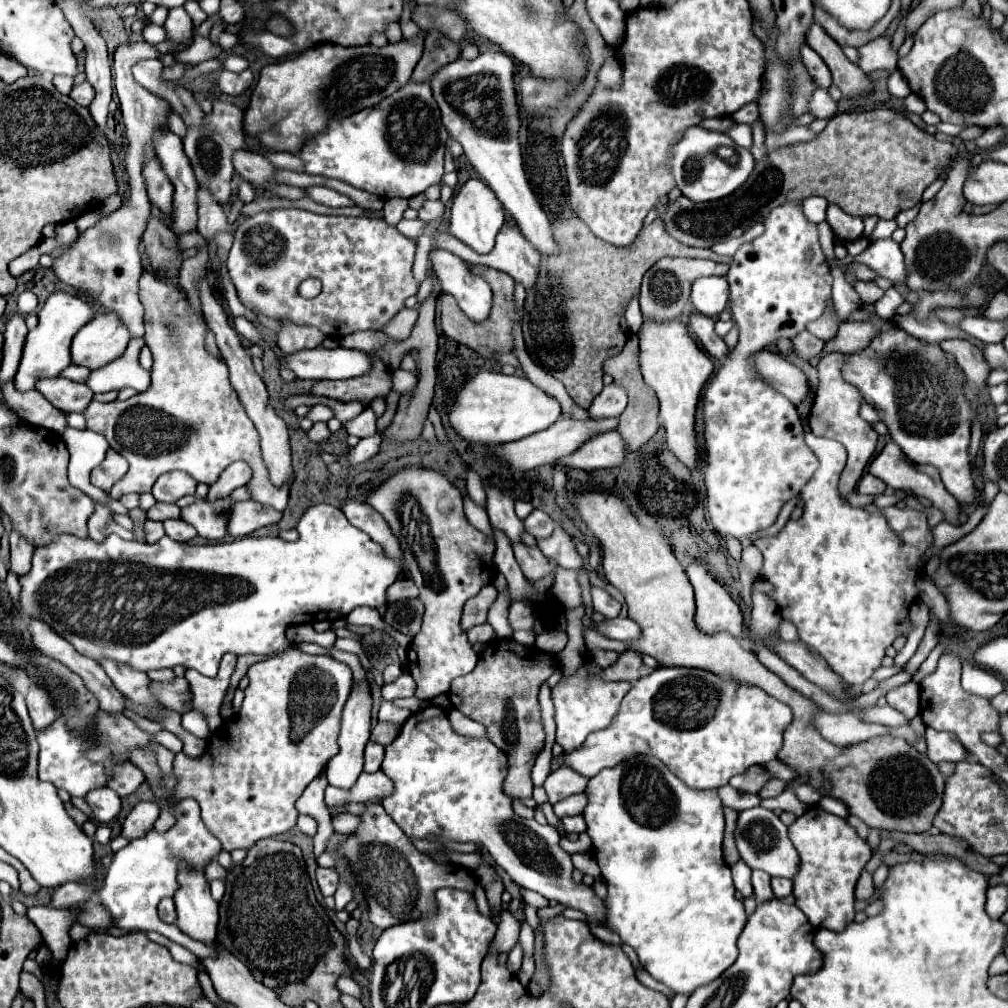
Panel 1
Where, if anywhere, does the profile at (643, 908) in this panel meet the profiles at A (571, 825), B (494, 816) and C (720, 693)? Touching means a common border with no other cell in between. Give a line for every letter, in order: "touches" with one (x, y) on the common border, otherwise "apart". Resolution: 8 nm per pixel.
A: touches (584, 821)
B: touches (607, 912)
C: touches (663, 764)

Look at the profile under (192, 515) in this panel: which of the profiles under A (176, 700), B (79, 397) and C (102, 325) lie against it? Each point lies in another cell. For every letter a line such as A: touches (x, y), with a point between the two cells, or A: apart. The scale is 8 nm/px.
A: apart
B: apart
C: apart

